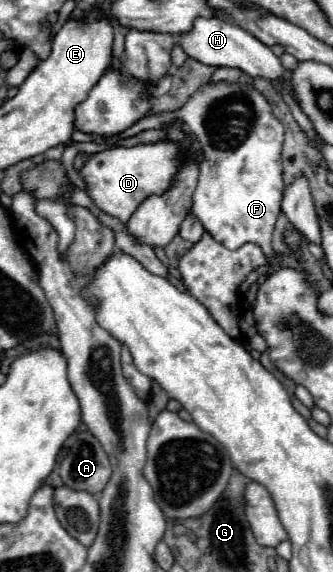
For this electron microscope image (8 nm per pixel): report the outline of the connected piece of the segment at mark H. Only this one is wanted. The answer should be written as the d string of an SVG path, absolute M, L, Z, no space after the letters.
M197 18L193 30L187 34L181 34L179 44L191 58L201 60L201 64L209 64L209 66L217 66L217 68L221 68L221 66L239 68L241 72L249 74L251 78L269 80L279 94L287 90L295 98L295 90L291 88L291 70L283 68L281 60L259 38L255 38L253 34L249 34L247 30L239 28L237 24L233 24L225 18Z

